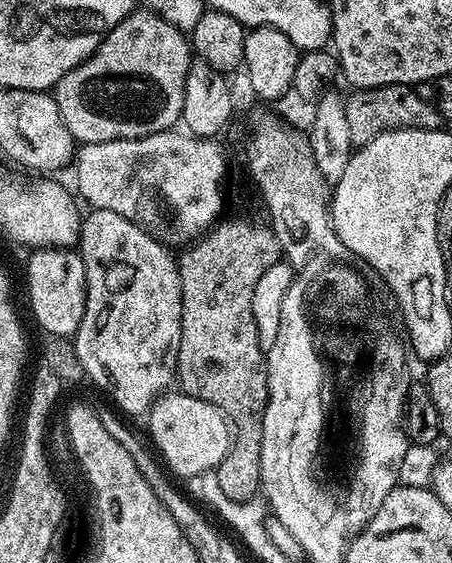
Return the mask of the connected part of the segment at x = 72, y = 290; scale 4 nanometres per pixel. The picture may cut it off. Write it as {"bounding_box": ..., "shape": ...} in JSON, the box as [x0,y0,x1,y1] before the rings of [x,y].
{"bounding_box":[27,248,87,338],"shape":[[[74,248],[37,249],[30,255],[32,257],[27,261],[27,297],[31,300],[31,313],[44,329],[44,334],[70,338],[79,330],[85,315],[87,284],[83,259]]]}

